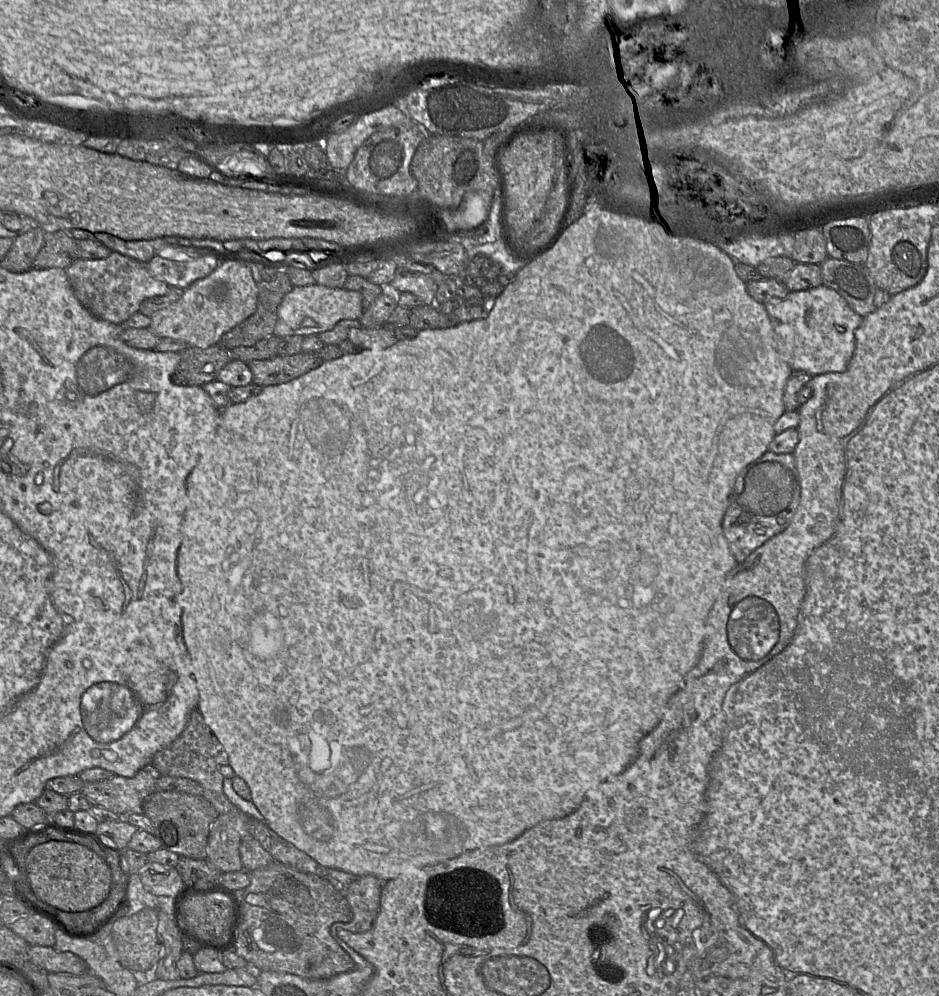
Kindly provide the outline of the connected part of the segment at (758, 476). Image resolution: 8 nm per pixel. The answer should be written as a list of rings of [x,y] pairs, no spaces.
[[[765,452],[747,465],[736,477],[723,517],[723,533],[737,563],[772,536],[783,531],[792,521],[800,504],[800,484],[793,452]]]

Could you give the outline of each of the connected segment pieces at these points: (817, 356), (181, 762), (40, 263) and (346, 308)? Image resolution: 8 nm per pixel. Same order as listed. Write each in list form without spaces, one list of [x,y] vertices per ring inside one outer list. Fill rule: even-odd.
[[[822,284],[808,290],[790,291],[782,300],[762,304],[772,325],[777,351],[792,371],[802,371],[813,377],[846,369],[855,350],[855,330],[863,317],[855,313],[836,291]]]
[[[193,710],[182,733],[167,747],[158,751],[151,764],[161,775],[189,778],[198,782],[203,788],[203,797],[215,808],[219,815],[239,810],[223,792],[224,775],[222,766],[229,765],[229,758],[223,746],[205,723],[199,710]]]
[[[45,229],[44,244],[32,263],[32,268],[67,268],[80,258],[77,240],[68,231]]]
[[[319,284],[293,286],[283,297],[277,308],[274,336],[318,335],[332,329],[342,320],[358,320],[363,313],[362,296],[357,291],[342,288],[329,288]]]

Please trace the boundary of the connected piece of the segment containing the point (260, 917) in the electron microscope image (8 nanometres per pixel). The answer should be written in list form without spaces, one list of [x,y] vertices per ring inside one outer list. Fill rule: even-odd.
[[[273,861],[271,864],[265,867],[250,871],[249,876],[250,884],[243,890],[242,894],[242,921],[239,926],[236,945],[233,950],[247,961],[252,970],[288,972],[305,979],[328,979],[337,974],[349,972],[355,968],[355,963],[351,959],[349,954],[338,944],[336,939],[331,935],[331,925],[335,922],[351,921],[352,912],[343,892],[335,888],[325,876],[317,876],[305,873],[277,861]]]

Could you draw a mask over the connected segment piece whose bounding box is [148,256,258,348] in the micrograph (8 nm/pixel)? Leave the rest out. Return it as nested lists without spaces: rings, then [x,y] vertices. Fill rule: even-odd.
[[[220,256],[220,264],[214,271],[185,288],[179,300],[151,315],[148,329],[160,339],[180,340],[191,347],[218,344],[225,333],[249,318],[257,308],[257,283],[245,261],[249,260]]]

